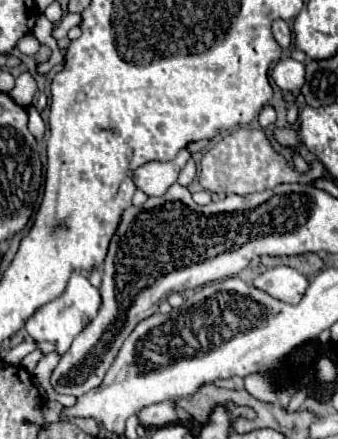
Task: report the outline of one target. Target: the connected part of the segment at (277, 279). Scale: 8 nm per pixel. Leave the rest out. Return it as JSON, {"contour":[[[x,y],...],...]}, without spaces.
{"contour":[[[282,265],[282,267],[266,269],[252,281],[252,285],[280,301],[298,303],[308,287],[308,279],[302,273],[298,273],[296,269]]]}

